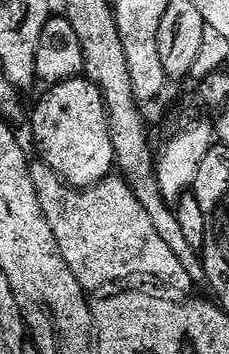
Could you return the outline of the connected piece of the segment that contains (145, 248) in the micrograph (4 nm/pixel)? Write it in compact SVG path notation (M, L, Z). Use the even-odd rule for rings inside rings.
M40 159L30 160L29 174L31 183L35 183L35 195L39 195L39 203L43 207L43 215L47 215L47 223L51 223L51 231L55 231L55 243L59 243L59 251L63 259L67 259L67 267L71 267L71 275L79 279L79 283L87 291L101 289L104 285L113 285L116 281L129 281L132 277L150 277L177 293L194 292L195 286L186 269L179 263L175 254L163 243L163 238L155 231L147 211L143 211L139 199L131 191L131 187L120 176L110 175L95 183L89 189L75 189L63 181L51 167L47 167Z

